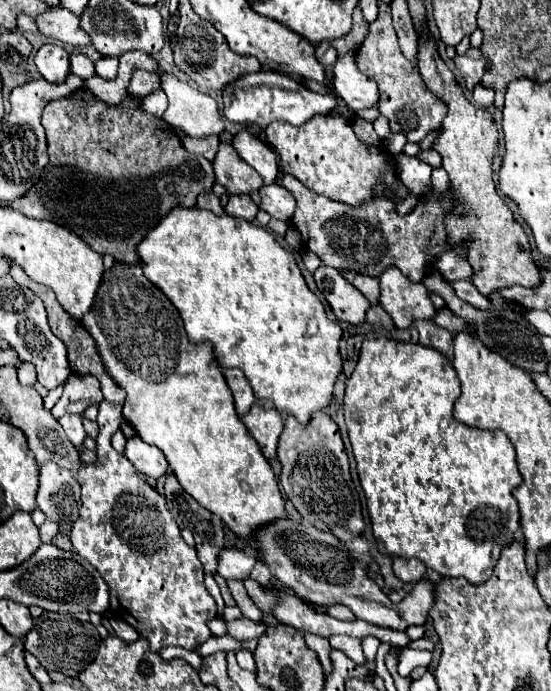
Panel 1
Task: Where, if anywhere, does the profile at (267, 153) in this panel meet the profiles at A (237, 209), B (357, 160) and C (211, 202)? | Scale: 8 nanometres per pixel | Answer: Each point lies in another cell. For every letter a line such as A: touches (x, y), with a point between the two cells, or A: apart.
A: apart
B: touches (274, 152)
C: apart

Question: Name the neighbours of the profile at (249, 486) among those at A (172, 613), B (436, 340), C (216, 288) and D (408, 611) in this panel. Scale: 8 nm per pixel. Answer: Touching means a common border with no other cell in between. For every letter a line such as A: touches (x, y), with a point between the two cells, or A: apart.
A: touches (122, 411)
B: apart
C: touches (180, 317)
D: touches (266, 525)

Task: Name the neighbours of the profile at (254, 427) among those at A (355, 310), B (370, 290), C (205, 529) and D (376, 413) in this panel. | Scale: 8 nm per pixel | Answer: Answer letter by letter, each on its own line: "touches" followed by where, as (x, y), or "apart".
A: apart
B: apart
C: apart
D: apart

